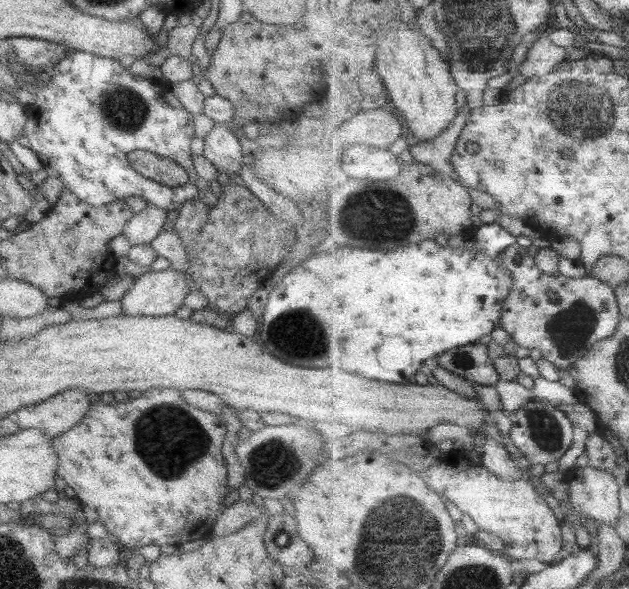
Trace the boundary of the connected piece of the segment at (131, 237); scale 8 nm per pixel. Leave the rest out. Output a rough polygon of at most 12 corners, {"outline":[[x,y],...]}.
{"outline":[[148,205],[125,224],[132,246],[149,244],[167,223],[165,209]]}

